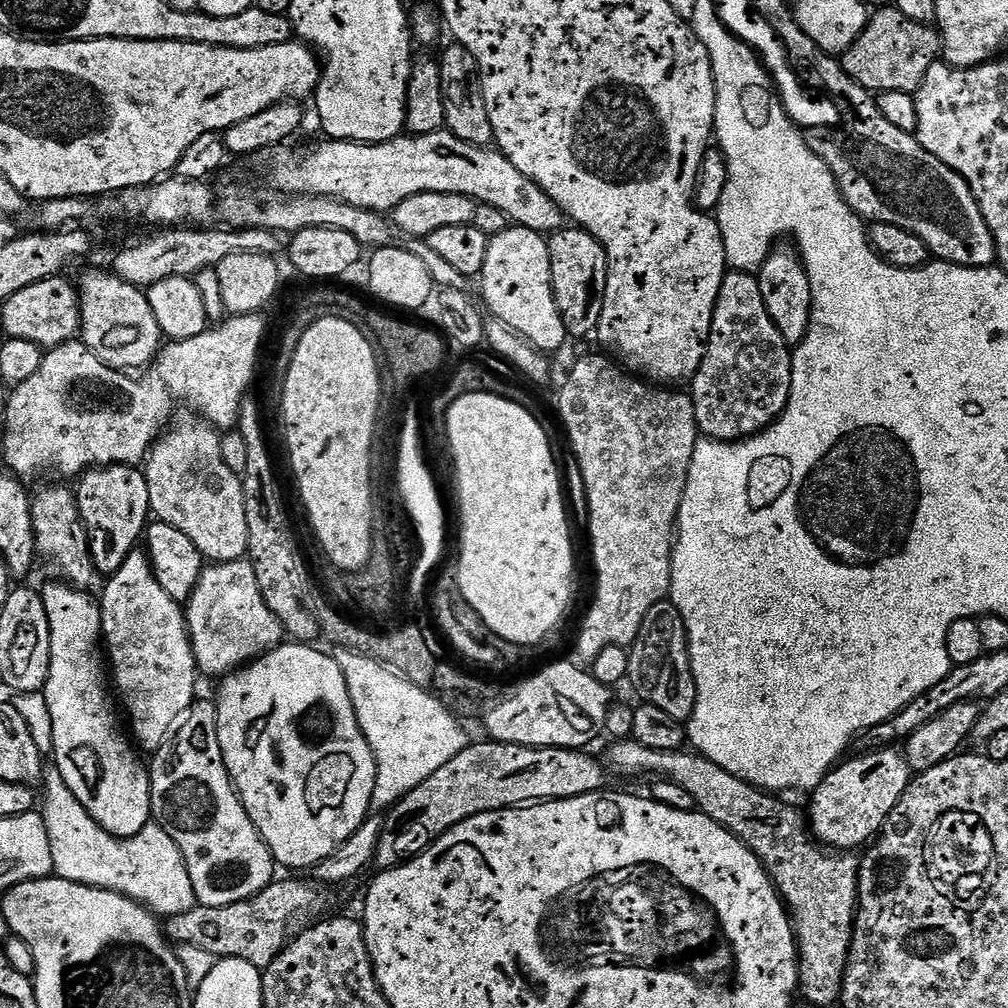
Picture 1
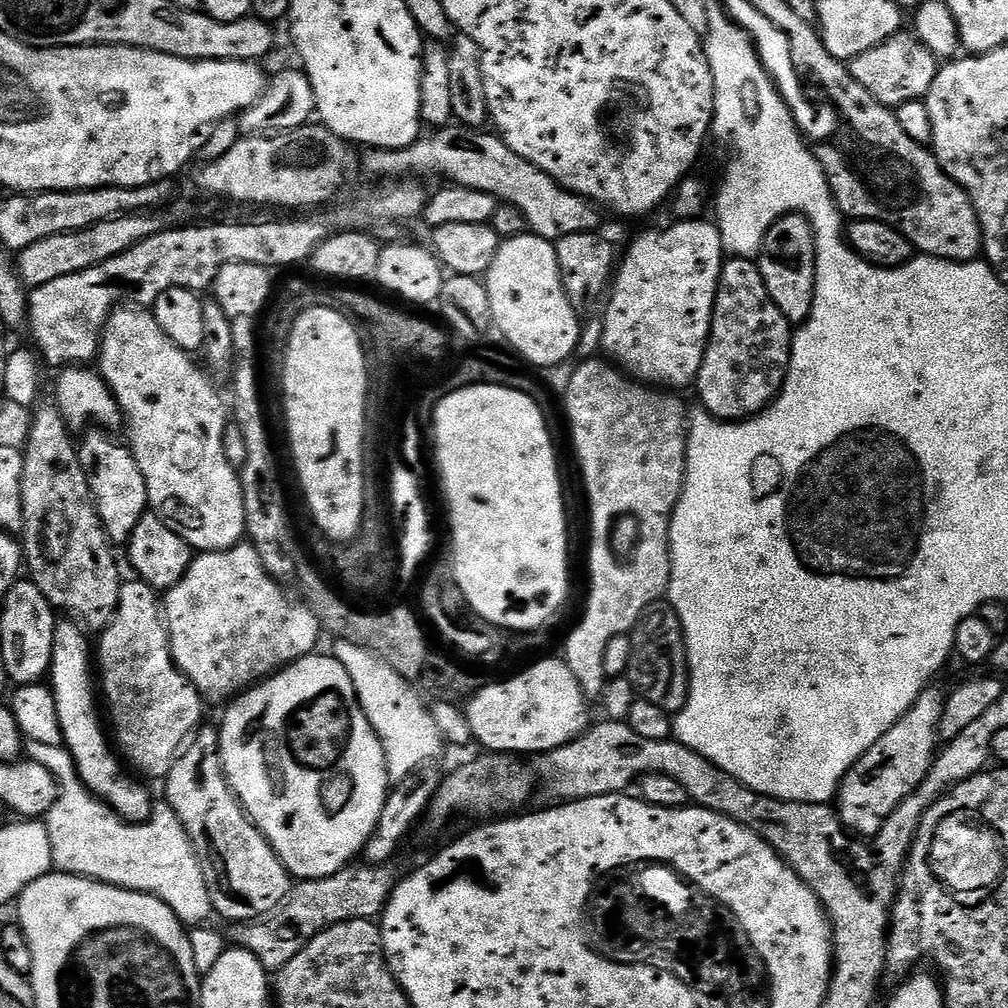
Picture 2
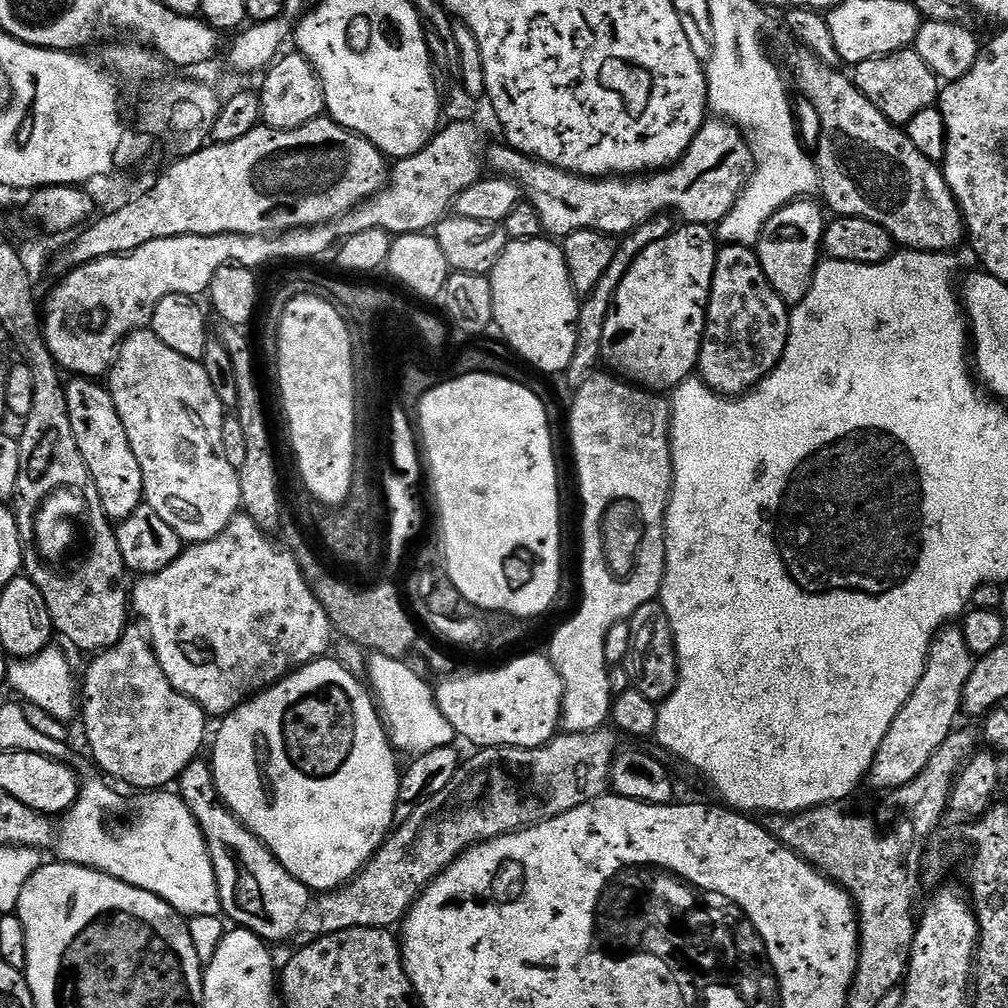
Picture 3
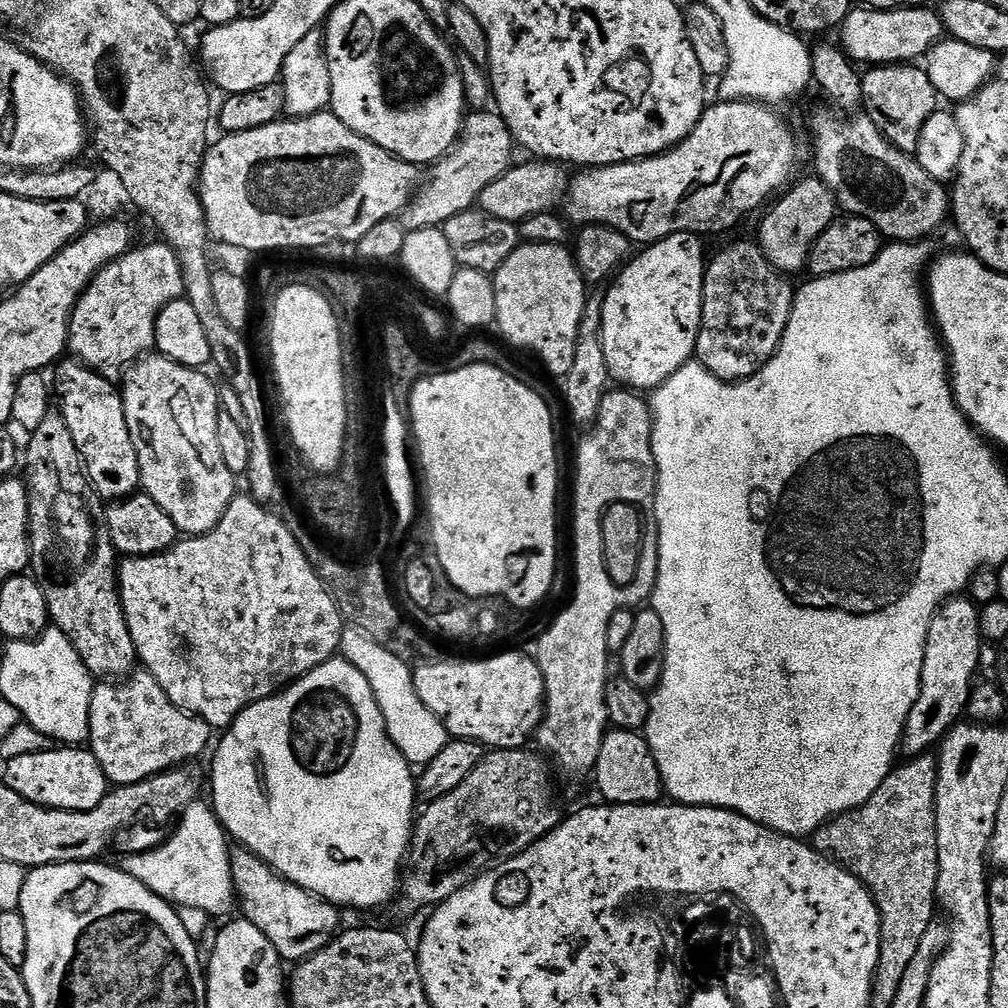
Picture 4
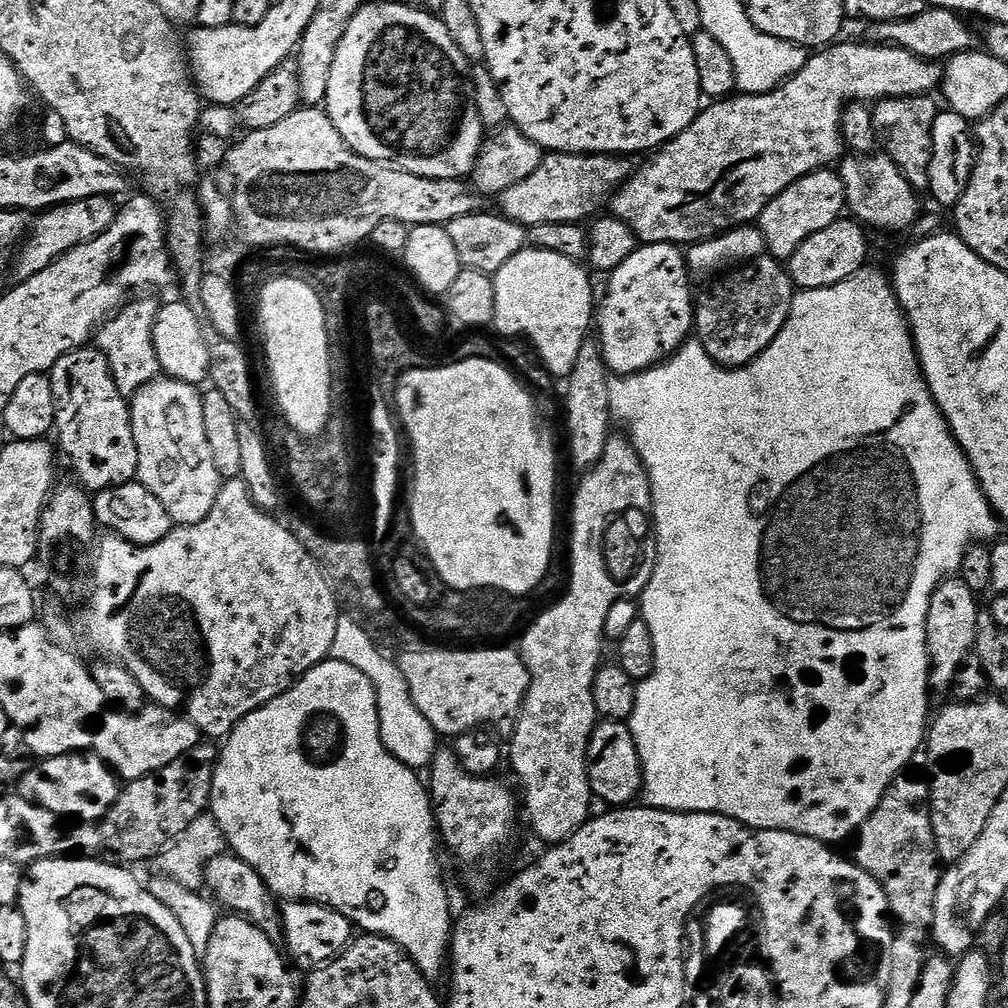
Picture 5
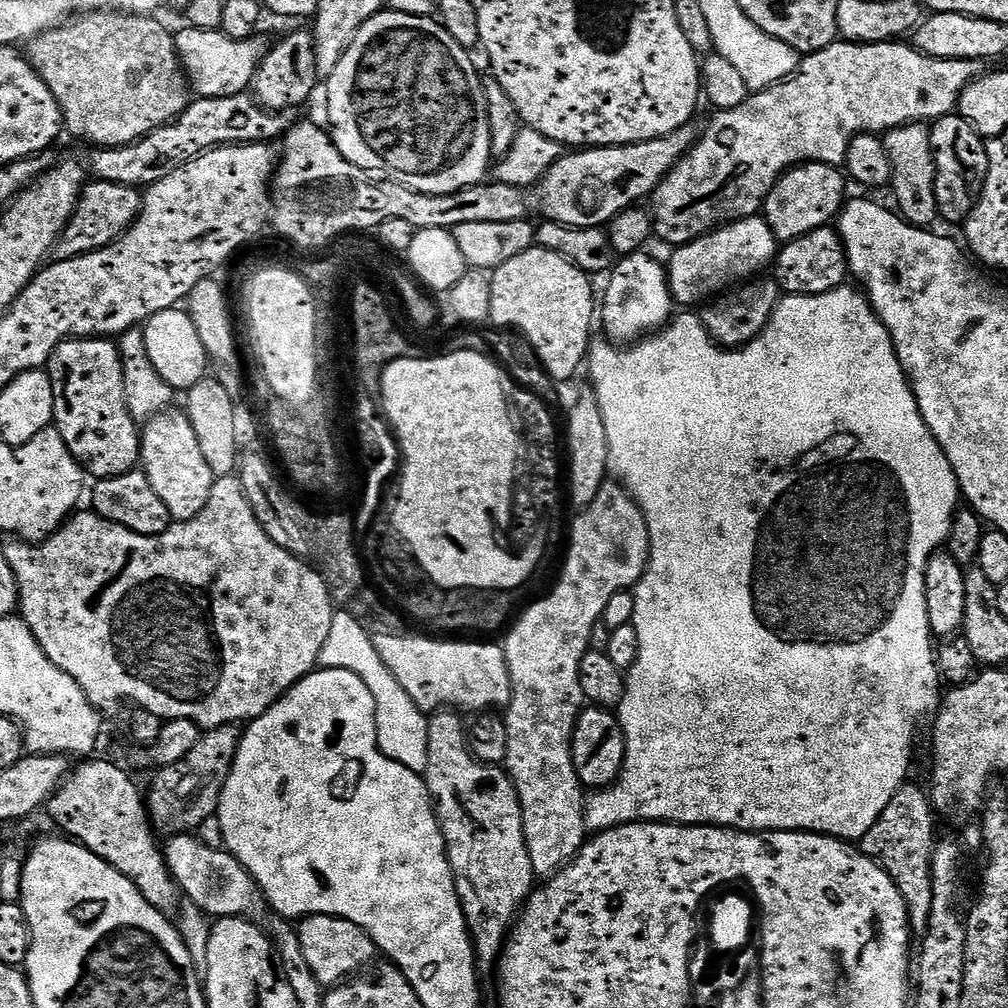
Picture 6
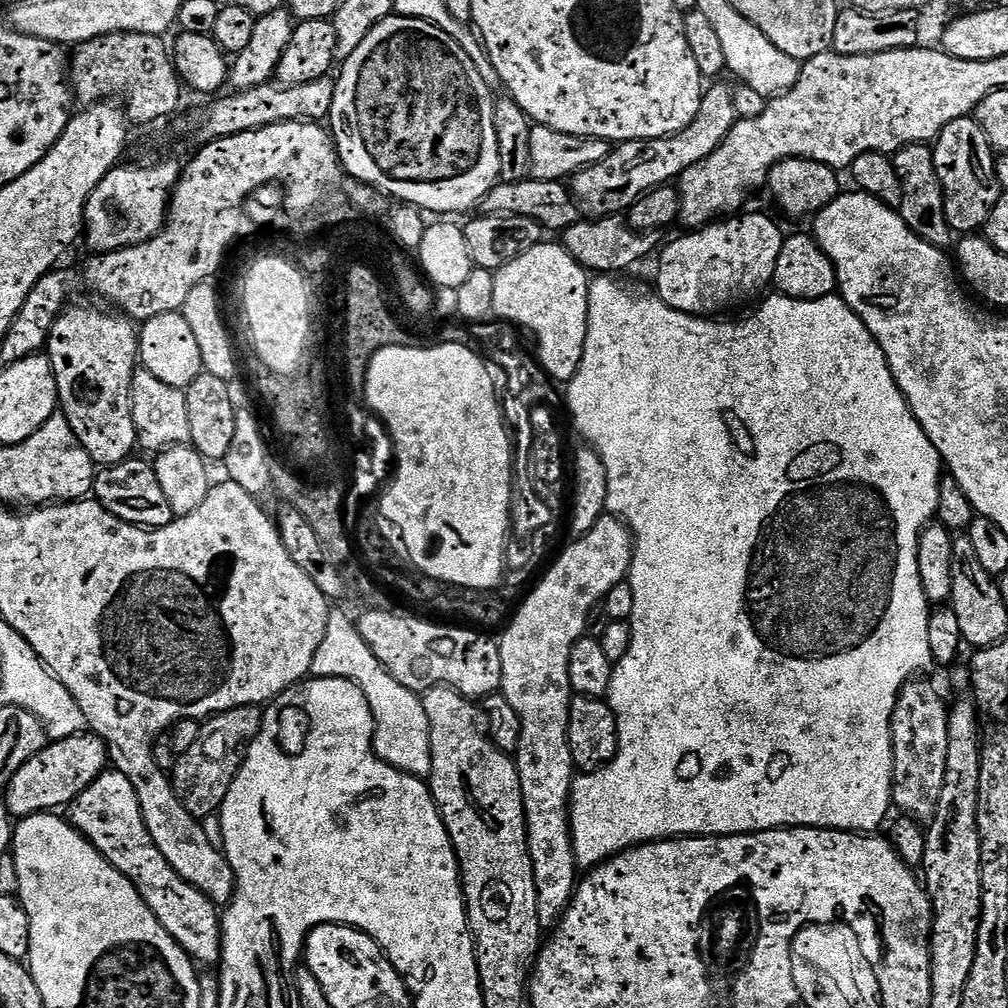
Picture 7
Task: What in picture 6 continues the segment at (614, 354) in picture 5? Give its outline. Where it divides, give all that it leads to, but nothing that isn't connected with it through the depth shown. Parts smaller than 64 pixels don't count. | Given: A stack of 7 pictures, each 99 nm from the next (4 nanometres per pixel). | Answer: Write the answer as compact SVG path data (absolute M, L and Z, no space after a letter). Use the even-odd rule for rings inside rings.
M641 250L632 256L623 257L607 277L608 289L604 292L604 304L602 300L602 316L604 312L603 335L609 341L639 341L663 329L673 315L674 301L672 291L668 288L668 273L665 265L659 264L654 257L647 256L646 253L647 251Z

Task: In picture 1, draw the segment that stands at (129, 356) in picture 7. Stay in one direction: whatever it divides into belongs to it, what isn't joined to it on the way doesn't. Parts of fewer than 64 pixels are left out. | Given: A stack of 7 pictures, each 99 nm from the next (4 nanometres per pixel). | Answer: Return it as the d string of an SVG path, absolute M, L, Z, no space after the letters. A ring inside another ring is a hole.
M111 464L108 468L94 468L84 473L79 481L80 488L75 489L80 519L83 520L88 531L90 550L94 558L94 566L100 571L101 577L107 578L126 562L131 552L137 551L139 542L146 532L146 525L150 520L150 490L139 467L126 464Z

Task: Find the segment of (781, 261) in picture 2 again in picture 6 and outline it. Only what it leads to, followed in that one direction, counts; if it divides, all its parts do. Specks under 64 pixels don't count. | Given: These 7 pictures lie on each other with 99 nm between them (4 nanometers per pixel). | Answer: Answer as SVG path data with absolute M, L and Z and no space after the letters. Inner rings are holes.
M801 164L784 173L764 199L762 209L764 220L777 241L802 238L802 234L810 234L810 230L829 227L839 217L846 200L844 180L846 181L845 173L830 164Z

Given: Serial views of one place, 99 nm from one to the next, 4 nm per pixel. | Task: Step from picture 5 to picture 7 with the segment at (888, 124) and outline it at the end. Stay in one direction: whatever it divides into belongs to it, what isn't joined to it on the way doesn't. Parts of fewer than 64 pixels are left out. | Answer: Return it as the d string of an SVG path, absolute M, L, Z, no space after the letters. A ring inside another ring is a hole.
M928 144L906 146L894 153L892 165L898 174L898 186L902 186L902 198L898 209L900 217L904 219L906 226L910 226L910 230L914 230L914 234L918 234L918 238L930 242L935 248L947 249L953 243L954 233L946 222L942 182L936 173L932 148Z

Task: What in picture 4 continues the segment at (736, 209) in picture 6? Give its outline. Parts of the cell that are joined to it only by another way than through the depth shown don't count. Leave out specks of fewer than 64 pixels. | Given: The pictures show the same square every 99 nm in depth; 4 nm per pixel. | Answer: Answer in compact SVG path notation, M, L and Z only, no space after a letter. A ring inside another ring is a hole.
M725 100L715 103L709 103L705 107L700 121L689 136L667 152L645 156L642 160L588 166L577 171L580 173L571 177L562 201L563 215L573 225L604 224L607 228L626 234L633 245L651 246L668 236L683 232L701 238L716 236L719 232L728 232L735 224L742 223L751 212L759 213L797 175L795 172L796 163L800 160L800 144L796 141L791 126L776 113L779 111L775 107L754 100Z

